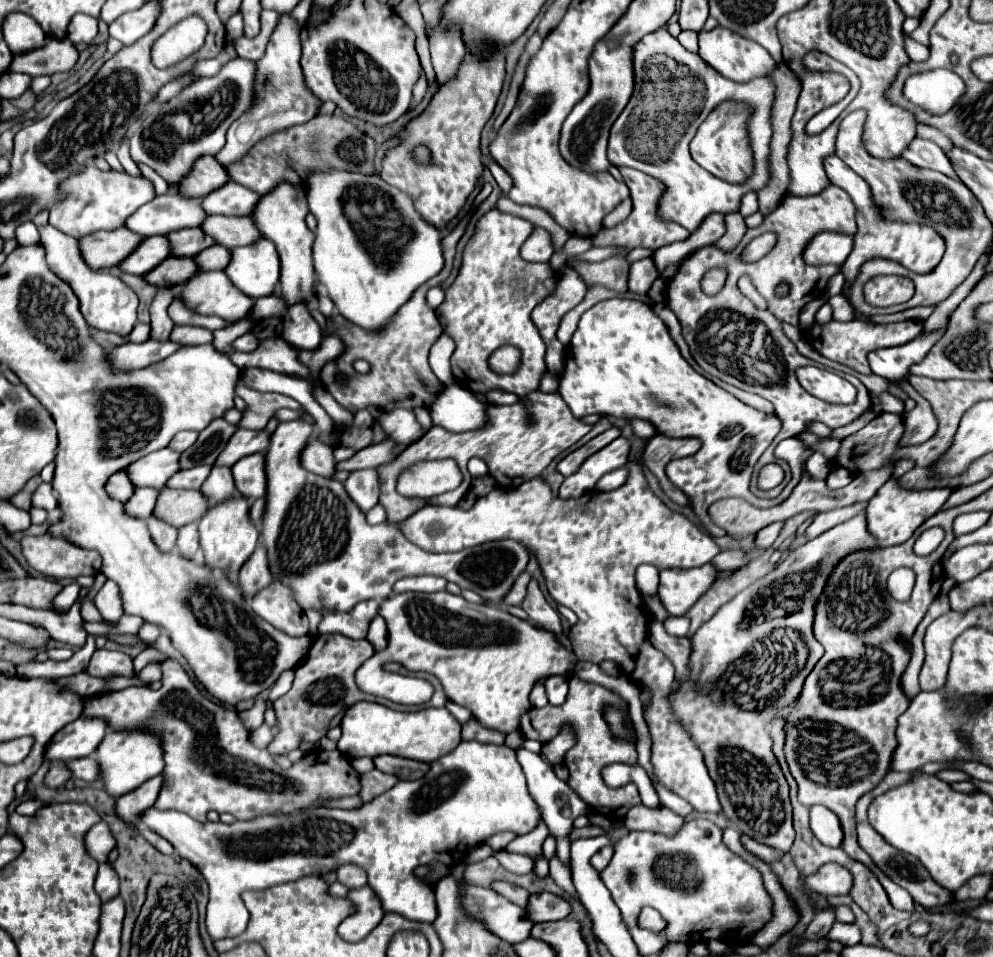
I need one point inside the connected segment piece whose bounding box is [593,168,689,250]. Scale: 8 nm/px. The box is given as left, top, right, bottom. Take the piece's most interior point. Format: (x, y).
(643, 229)

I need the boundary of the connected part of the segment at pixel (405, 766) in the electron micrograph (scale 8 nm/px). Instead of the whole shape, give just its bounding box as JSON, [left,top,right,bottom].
[373,754,429,780]

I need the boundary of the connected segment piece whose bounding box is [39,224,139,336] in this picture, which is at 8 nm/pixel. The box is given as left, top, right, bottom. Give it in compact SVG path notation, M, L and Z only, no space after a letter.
M51 224L39 226L39 234L41 234L41 246L45 248L45 254L47 254L49 268L73 288L75 296L79 298L81 314L85 316L87 324L97 330L115 332L119 336L129 336L129 332L137 324L137 304L139 304L137 294L129 286L125 286L117 276L91 270L83 262L77 240L73 236L59 232Z

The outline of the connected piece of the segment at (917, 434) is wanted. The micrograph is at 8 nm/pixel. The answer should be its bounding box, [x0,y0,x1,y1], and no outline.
[893,380,938,446]

